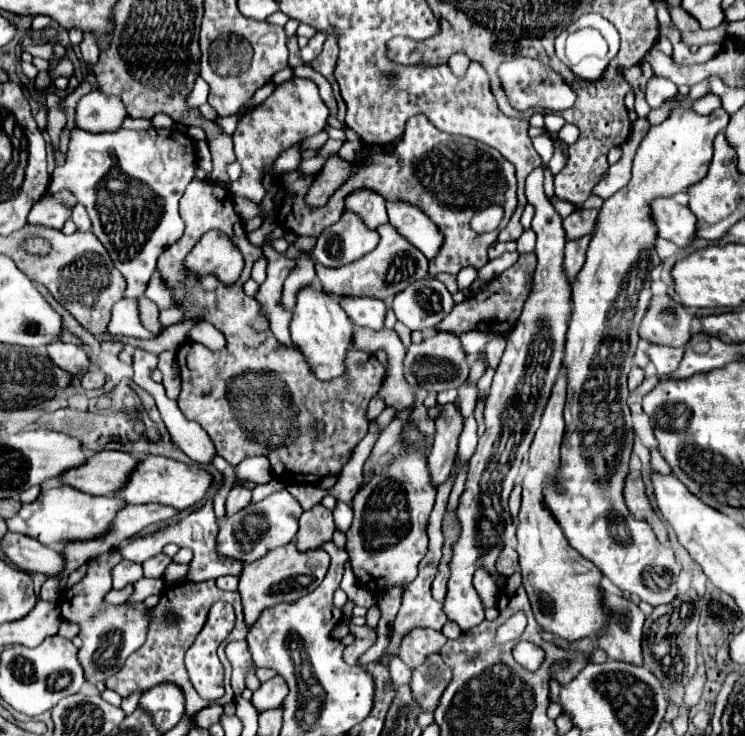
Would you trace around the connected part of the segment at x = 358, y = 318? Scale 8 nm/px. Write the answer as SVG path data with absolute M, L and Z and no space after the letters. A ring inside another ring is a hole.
M347 298L339 300L341 308L347 312L349 320L353 326L361 328L371 328L371 330L381 330L387 314L387 306L381 300L371 300L371 298Z

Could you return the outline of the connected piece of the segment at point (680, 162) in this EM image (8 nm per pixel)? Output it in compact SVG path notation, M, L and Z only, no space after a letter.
M677 106L669 112L669 118L665 122L661 122L659 126L651 126L647 136L643 138L643 142L639 144L637 148L637 154L635 154L635 160L633 160L633 176L631 176L631 182L627 184L627 188L623 188L621 192L617 192L615 196L611 196L601 212L599 212L599 218L597 218L597 230L593 234L593 240L589 244L589 250L587 250L587 260L581 268L581 272L577 274L575 282L573 282L573 314L571 314L571 322L569 322L569 332L567 332L567 344L565 344L565 358L563 358L563 368L565 368L565 374L567 374L567 400L565 400L565 436L563 436L563 444L561 444L561 464L559 464L559 472L557 476L553 478L553 484L547 482L545 488L543 488L543 502L547 506L547 510L553 514L553 518L557 520L557 524L561 526L561 530L565 532L569 544L581 552L583 558L591 560L615 586L619 586L621 590L629 592L629 594L637 594L643 602L651 604L651 606L659 606L659 604L667 604L675 598L677 594L677 578L679 578L679 564L675 562L675 556L673 556L673 550L671 548L665 548L659 544L653 528L647 524L647 522L641 522L637 520L629 510L627 510L627 504L625 504L625 496L623 496L623 490L625 490L625 478L629 474L629 460L631 460L631 452L633 452L633 428L631 428L631 412L629 412L629 406L627 406L627 396L629 396L629 390L627 390L627 374L631 370L631 364L633 364L633 354L637 350L637 342L639 342L639 324L641 320L645 318L647 314L647 308L649 308L649 300L651 300L651 292L649 292L649 286L651 286L651 280L655 278L657 274L657 268L659 268L659 258L657 258L657 252L653 250L653 240L655 240L655 226L651 224L651 216L649 216L649 204L651 200L659 198L659 196L673 196L675 192L685 192L691 184L699 182L705 174L707 174L707 168L709 168L709 162L711 162L711 156L713 156L713 138L719 130L723 130L727 126L727 112L725 110L713 110L711 114L703 116L703 114L697 114L695 110L691 108L683 108L683 106Z

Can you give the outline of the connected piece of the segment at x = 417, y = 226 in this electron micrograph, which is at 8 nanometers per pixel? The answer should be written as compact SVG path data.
M387 204L389 222L395 230L417 250L421 250L427 260L433 260L443 242L439 228L415 206L411 204Z

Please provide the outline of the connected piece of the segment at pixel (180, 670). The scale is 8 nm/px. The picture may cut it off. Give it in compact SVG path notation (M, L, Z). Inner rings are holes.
M187 580L187 582L181 582L181 584L175 584L175 586L167 588L167 590L161 594L159 604L153 608L153 620L151 620L151 628L149 628L149 632L147 632L145 644L143 644L135 654L129 656L129 660L125 662L125 666L123 666L115 676L111 676L111 678L107 680L107 688L109 688L109 690L115 690L119 696L129 696L129 694L135 692L135 690L145 692L145 690L149 690L151 686L155 686L155 684L159 684L159 682L173 682L173 684L177 684L177 686L183 690L183 694L185 694L185 700L187 700L187 704L185 704L185 714L187 714L187 716L191 716L191 714L199 712L201 708L209 706L211 702L209 702L209 700L201 700L199 694L195 692L195 688L193 688L193 684L191 684L191 680L189 680L189 676L187 676L187 668L185 668L185 664L183 664L183 654L185 654L185 650L195 642L195 636L201 632L201 628L203 628L203 624L205 624L205 620L207 620L207 614L209 614L211 604L219 601L233 604L235 616L237 616L235 628L233 628L231 636L220 644L217 653L224 667L224 689L227 690L227 692L217 700L217 704L227 704L227 702L231 702L231 700L233 700L233 689L231 687L232 666L225 655L225 648L229 640L243 640L243 638L247 636L247 628L245 628L243 616L241 616L241 614L243 614L243 608L241 608L239 594L237 594L237 592L223 592L223 590L219 590L217 584L215 584L215 580L205 580L205 582L191 582L191 580ZM167 612L175 616L173 622L167 620L167 616L169 616Z

